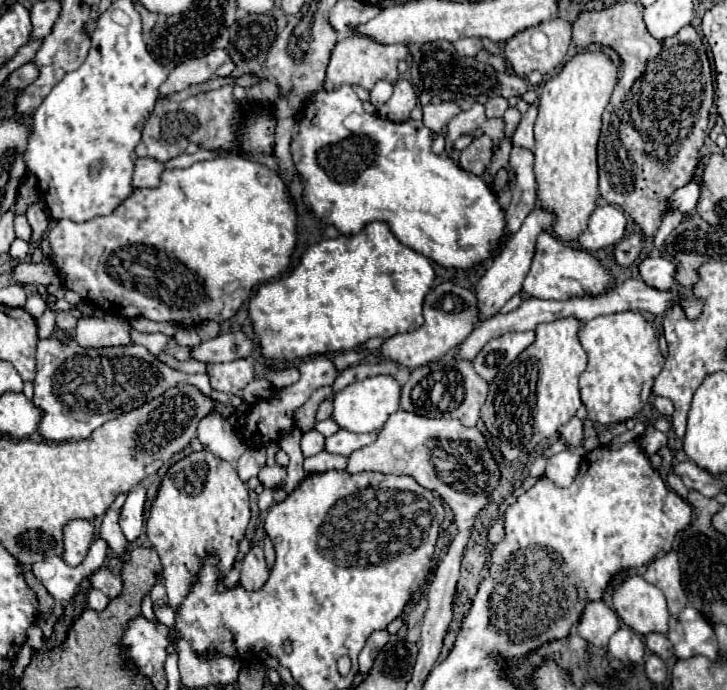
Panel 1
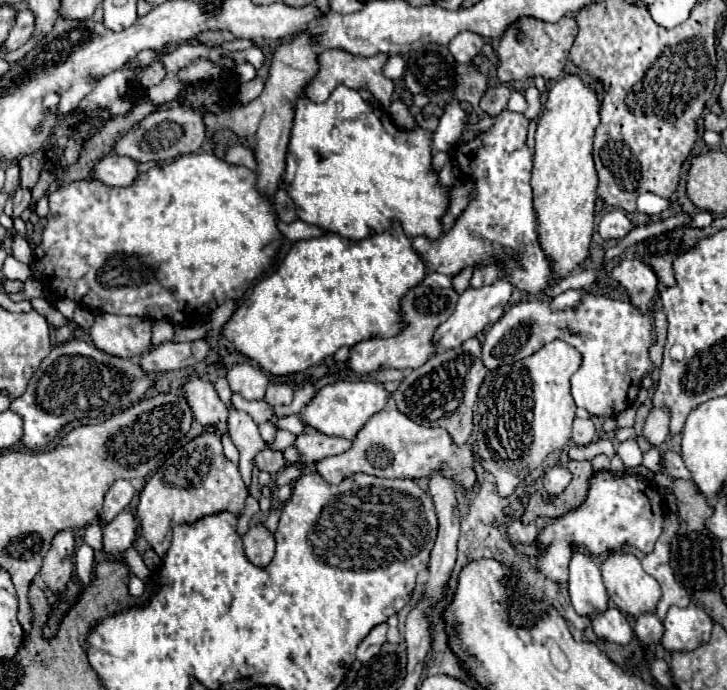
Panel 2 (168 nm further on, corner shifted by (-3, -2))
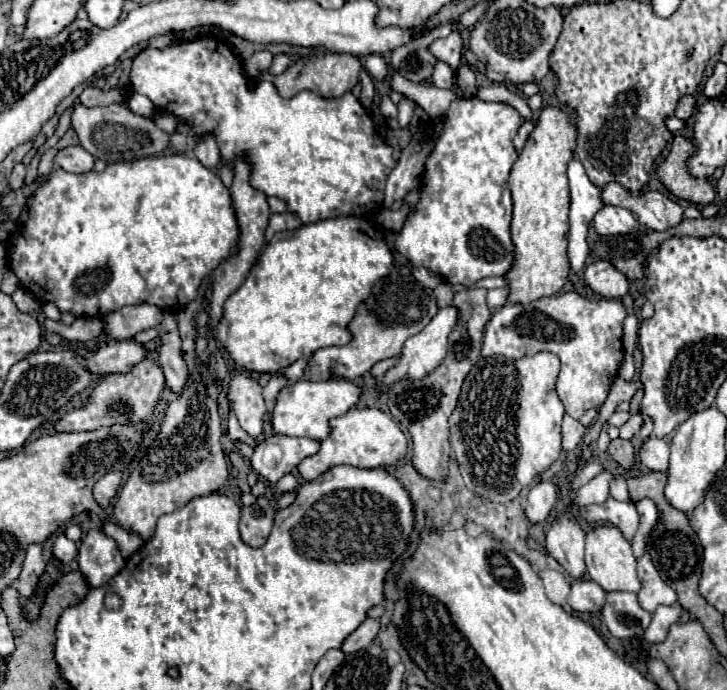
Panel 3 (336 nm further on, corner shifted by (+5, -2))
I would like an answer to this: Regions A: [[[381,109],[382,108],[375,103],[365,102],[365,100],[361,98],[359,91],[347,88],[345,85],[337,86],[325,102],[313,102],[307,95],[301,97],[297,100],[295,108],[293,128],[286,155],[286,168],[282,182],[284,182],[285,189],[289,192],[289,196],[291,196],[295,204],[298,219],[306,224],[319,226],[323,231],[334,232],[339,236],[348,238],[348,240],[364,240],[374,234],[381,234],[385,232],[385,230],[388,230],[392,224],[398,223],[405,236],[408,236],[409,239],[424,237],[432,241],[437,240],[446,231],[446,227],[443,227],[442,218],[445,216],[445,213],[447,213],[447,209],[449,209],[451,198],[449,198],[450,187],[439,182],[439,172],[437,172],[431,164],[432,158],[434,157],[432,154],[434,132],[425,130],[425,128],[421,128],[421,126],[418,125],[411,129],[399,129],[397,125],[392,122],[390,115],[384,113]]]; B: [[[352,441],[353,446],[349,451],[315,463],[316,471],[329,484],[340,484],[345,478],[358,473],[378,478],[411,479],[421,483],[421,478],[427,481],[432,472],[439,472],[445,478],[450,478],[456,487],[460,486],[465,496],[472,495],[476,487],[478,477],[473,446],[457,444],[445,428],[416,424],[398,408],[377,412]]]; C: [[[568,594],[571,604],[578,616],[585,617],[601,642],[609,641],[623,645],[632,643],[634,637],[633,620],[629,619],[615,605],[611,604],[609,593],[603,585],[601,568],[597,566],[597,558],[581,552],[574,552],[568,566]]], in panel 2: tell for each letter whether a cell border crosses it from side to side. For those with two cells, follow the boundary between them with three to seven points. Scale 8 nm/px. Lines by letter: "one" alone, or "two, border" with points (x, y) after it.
A: one
B: one
C: two, border (610, 603), (605, 611), (595, 613), (588, 619)

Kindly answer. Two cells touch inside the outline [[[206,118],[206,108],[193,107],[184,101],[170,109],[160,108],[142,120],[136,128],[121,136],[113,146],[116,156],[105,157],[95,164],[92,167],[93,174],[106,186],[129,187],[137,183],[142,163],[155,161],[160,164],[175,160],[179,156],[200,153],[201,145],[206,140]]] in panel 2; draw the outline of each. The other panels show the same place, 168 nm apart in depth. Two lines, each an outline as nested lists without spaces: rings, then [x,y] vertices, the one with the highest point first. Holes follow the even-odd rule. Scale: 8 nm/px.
[[[186,102],[181,105],[155,111],[149,117],[142,120],[136,128],[121,136],[113,146],[114,154],[133,158],[137,163],[155,161],[160,163],[169,162],[193,153],[200,153],[201,145],[206,140],[206,125],[204,119],[207,118],[207,109],[193,107]]]
[[[125,156],[103,158],[92,167],[96,179],[106,186],[129,187],[137,183],[140,176],[140,163]]]

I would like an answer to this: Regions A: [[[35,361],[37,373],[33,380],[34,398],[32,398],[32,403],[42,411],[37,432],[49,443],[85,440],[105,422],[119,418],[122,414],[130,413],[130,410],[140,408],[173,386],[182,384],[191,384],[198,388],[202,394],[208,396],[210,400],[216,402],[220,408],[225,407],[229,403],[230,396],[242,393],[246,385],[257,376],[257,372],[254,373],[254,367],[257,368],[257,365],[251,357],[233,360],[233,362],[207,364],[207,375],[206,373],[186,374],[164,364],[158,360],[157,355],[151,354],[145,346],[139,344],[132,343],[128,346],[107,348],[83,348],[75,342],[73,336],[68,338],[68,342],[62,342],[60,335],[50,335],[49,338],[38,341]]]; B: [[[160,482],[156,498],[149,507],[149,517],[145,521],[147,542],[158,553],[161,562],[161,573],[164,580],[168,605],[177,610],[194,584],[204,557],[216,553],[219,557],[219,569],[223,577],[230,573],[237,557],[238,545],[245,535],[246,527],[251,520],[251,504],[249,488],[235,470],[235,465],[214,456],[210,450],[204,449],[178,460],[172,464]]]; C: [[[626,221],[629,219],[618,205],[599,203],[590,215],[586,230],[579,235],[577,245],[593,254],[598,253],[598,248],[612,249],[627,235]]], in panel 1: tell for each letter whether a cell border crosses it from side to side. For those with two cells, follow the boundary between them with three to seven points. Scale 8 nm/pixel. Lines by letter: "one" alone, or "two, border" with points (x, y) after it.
A: two, border (208, 375), (209, 383), (215, 389), (224, 391), (229, 396)
B: one
C: one

